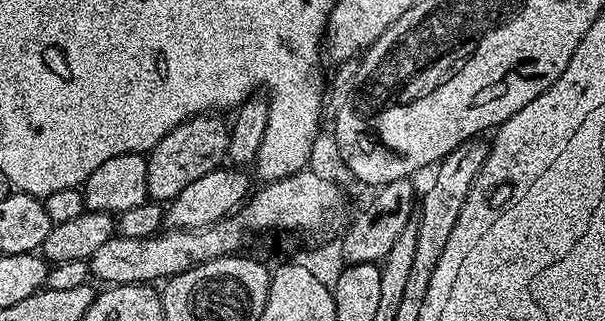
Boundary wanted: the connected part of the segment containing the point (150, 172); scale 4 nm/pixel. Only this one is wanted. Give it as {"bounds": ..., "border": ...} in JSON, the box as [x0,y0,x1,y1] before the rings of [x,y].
{"bounds":[147,113,229,204],"border":[[[216,113],[197,114],[183,124],[171,128],[155,148],[147,154],[147,192],[152,201],[160,204],[172,202],[187,184],[207,176],[207,172],[218,169],[226,161],[229,143],[229,126],[224,117]]]}

